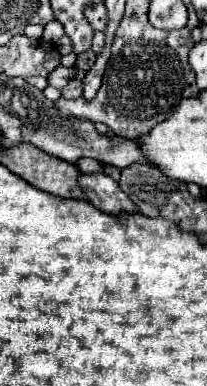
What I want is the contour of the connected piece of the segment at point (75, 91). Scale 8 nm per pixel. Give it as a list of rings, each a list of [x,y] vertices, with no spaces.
[[[78,78],[70,80],[66,84],[66,88],[62,88],[62,96],[64,98],[80,98],[82,96],[82,82]]]

